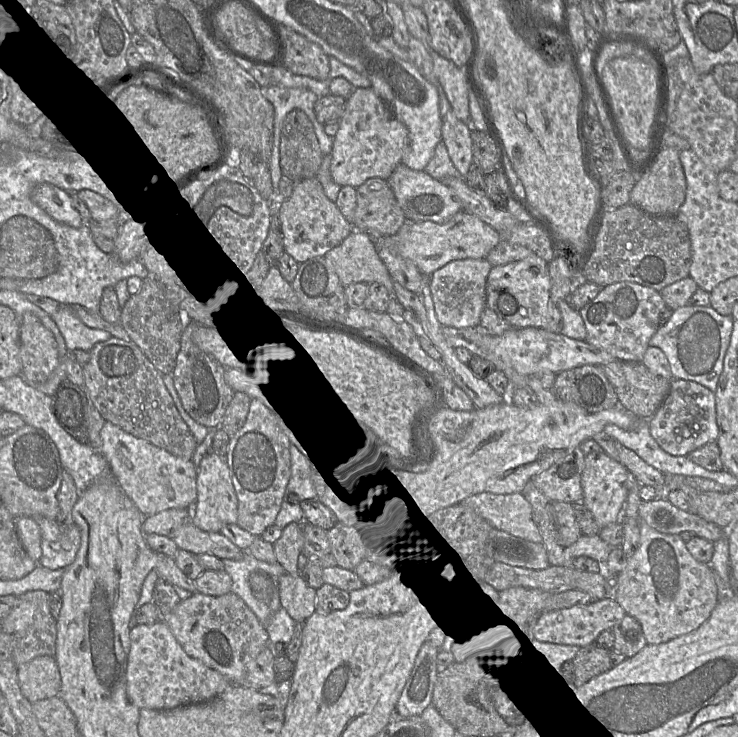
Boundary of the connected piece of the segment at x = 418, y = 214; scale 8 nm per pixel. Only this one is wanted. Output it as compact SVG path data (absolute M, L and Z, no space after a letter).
M400 163L387 179L387 182L406 220L433 221L437 224L443 224L463 210L457 194L448 186L442 184L441 181L425 173L424 170L413 170Z

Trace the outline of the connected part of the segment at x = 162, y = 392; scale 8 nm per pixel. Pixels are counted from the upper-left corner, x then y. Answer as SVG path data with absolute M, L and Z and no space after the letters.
M112 336L107 341L95 344L89 353L90 359L83 366L84 389L101 416L124 431L166 450L172 455L184 460L192 460L198 443L182 419L164 384L162 378L164 374L154 367L141 349L132 341Z

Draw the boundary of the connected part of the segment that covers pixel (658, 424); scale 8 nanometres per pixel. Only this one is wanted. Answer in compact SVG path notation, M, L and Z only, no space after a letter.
M671 380L670 391L649 419L650 433L658 445L673 456L687 456L707 443L716 442L718 426L715 394L689 380Z

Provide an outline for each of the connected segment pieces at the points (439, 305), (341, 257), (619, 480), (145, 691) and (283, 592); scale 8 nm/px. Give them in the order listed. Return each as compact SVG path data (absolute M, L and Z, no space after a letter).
M460 259L447 263L429 277L437 320L442 326L475 328L486 306L486 282L492 265L484 259Z
M353 229L341 244L328 251L324 257L343 286L377 282L394 297L394 281L378 256L374 239L368 233Z
M604 451L591 452L585 456L585 466L581 475L582 503L593 514L600 528L621 521L632 479L633 476L629 470L620 461L611 458Z
M163 620L154 624L136 624L130 630L130 643L126 692L130 702L139 709L170 710L185 704L206 702L231 684L220 672L190 657Z
M284 573L278 579L281 607L296 623L305 622L317 611L316 590L306 584L299 575Z

